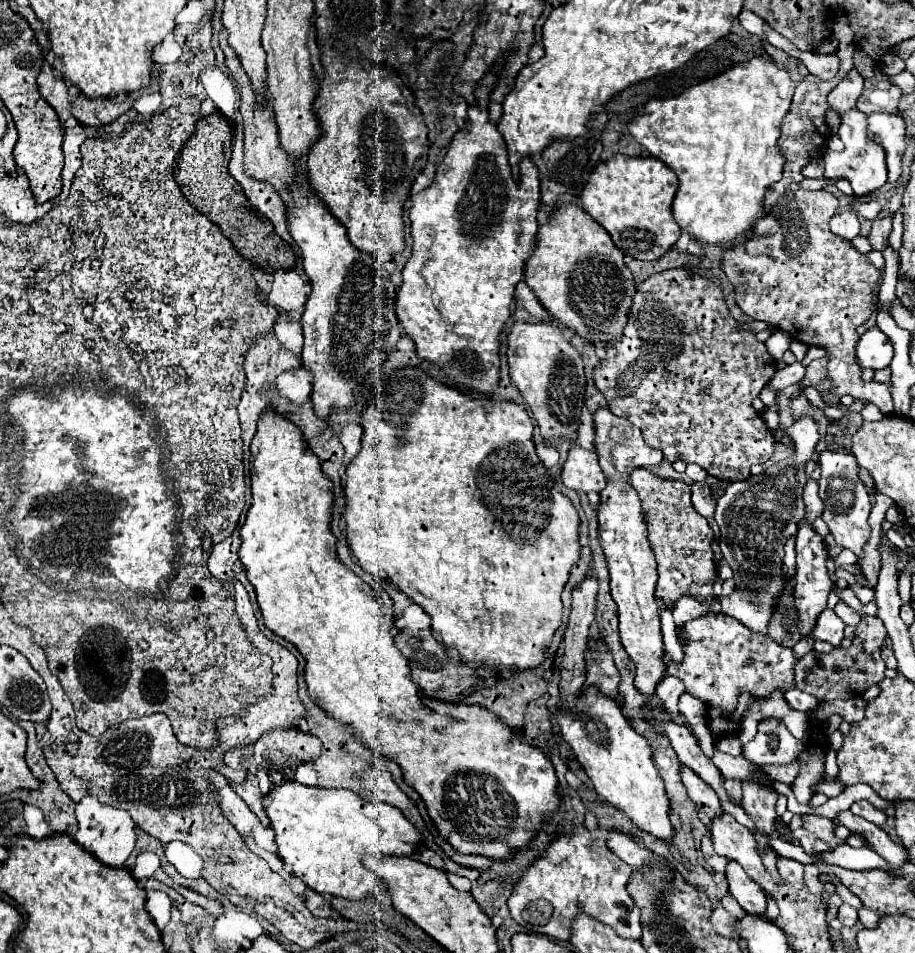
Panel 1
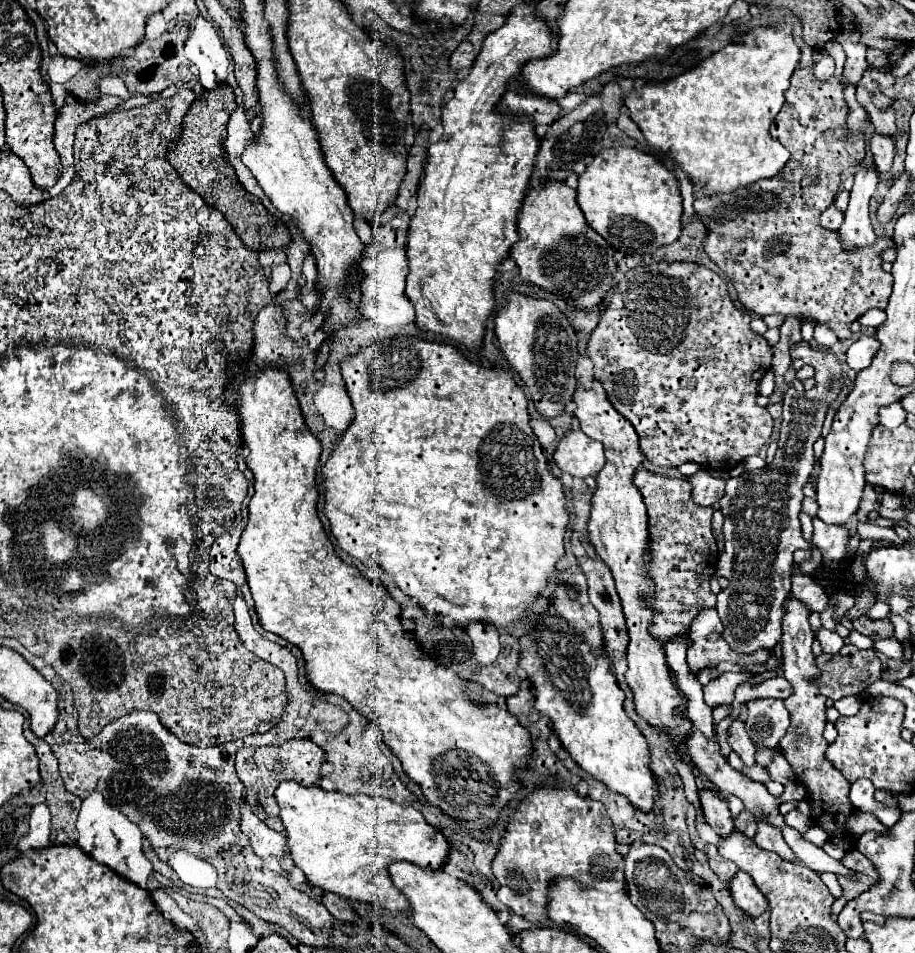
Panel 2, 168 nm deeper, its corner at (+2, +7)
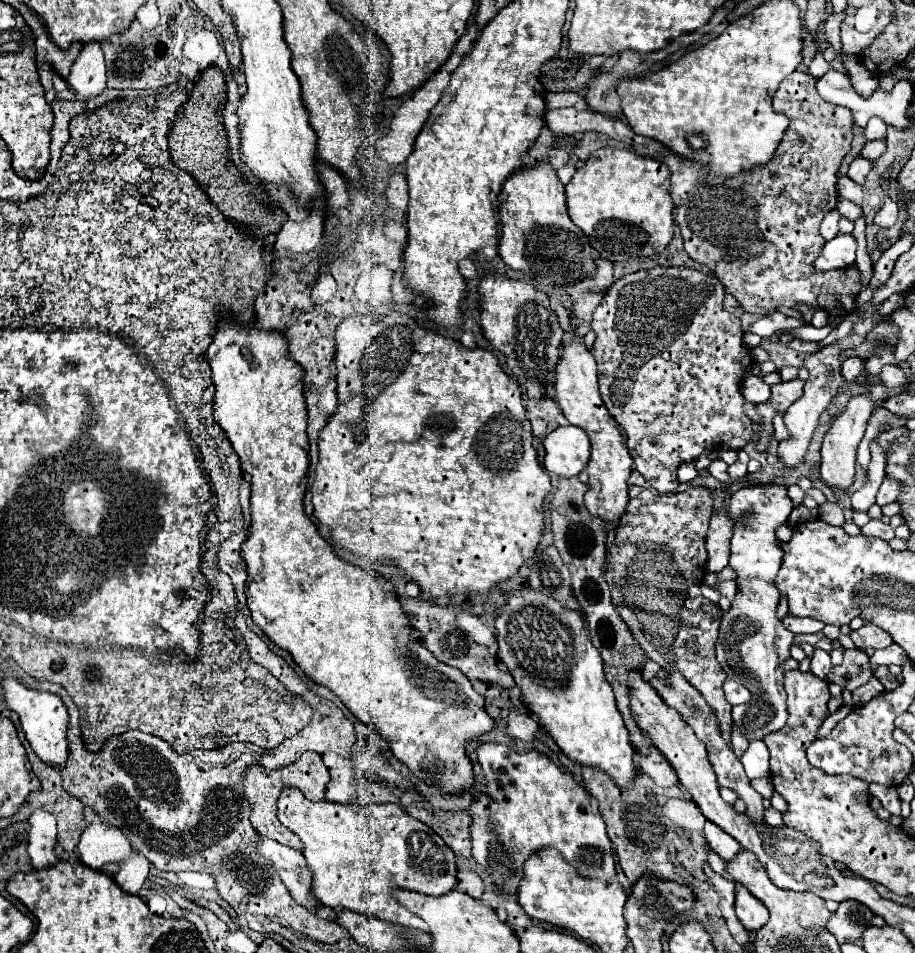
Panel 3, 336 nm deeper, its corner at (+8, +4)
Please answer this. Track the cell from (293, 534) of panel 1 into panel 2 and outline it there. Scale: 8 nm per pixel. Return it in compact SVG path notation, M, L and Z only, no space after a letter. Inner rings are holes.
M231 365L231 371L235 373L235 377L231 377L231 389L227 389L227 397L231 401L237 403L237 409L239 409L239 419L241 419L241 433L243 433L243 441L245 445L249 447L249 455L247 455L247 467L253 471L253 485L255 485L255 495L251 497L249 501L249 523L247 527L243 529L241 533L241 541L239 541L239 547L237 547L237 553L243 561L243 567L245 567L245 575L247 575L247 583L249 583L249 589L251 589L251 595L255 599L255 611L259 615L259 621L261 621L261 627L265 631L271 631L271 633L277 633L281 635L283 639L287 639L289 643L297 645L303 653L303 659L305 659L305 671L307 671L307 677L311 681L311 685L323 693L335 693L335 695L341 695L343 699L347 699L353 709L357 713L361 713L365 719L373 721L379 725L381 733L383 733L383 739L385 739L385 745L395 753L395 757L401 761L403 765L403 771L409 779L413 779L429 805L435 805L439 807L447 817L455 819L461 827L469 829L469 831L481 831L481 833L487 833L491 831L491 827L497 823L499 819L499 813L507 807L507 803L515 797L515 793L521 789L521 783L517 781L517 773L525 771L529 767L529 761L531 761L531 755L533 755L533 743L531 743L531 735L525 727L521 727L517 723L517 719L499 705L499 699L495 693L483 689L479 683L475 681L465 681L461 679L457 673L449 671L449 669L443 669L439 667L437 663L433 663L429 657L425 657L419 649L417 649L417 643L403 631L401 623L399 623L399 613L401 613L401 607L399 603L387 593L387 589L383 585L377 585L373 583L371 579L367 579L365 575L359 573L359 569L355 567L349 567L345 565L335 549L333 549L333 543L329 541L319 517L317 517L317 501L319 501L319 489L317 489L317 481L315 481L315 467L319 463L319 455L321 455L321 443L317 437L311 435L309 427L305 425L303 421L303 415L301 415L301 409L299 409L299 401L293 393L293 387L291 387L291 381L289 381L289 375L285 371L279 371L279 369L265 369L265 371L257 371L257 373L247 373L247 369L243 367L237 367L237 365Z

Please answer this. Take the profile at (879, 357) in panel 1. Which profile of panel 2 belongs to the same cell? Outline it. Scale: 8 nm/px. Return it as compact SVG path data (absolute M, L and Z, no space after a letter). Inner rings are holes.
M861 335L847 351L847 365L853 371L867 369L879 349L881 349L881 343L877 341L875 335Z

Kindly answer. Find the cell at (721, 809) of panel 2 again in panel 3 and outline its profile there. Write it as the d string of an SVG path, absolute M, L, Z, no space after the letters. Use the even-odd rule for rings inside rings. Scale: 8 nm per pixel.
M711 822L705 824L705 836L709 848L719 854L725 862L731 862L741 852L741 844L737 844L737 840L733 840L733 836L723 832L721 828L715 828L715 824Z

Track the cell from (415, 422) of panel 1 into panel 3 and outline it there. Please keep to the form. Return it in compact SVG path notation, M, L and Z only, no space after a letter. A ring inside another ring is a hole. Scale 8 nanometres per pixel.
M401 312L385 316L349 316L335 332L335 366L337 366L337 410L327 426L319 432L319 462L313 482L313 506L321 524L331 528L337 544L351 550L355 556L393 558L397 568L415 580L423 594L431 598L451 598L455 594L487 594L491 586L517 574L519 566L531 562L543 530L543 498L551 490L549 474L541 470L537 450L533 448L531 424L517 382L513 382L493 352L485 348L465 348L461 342L425 330L415 318Z

